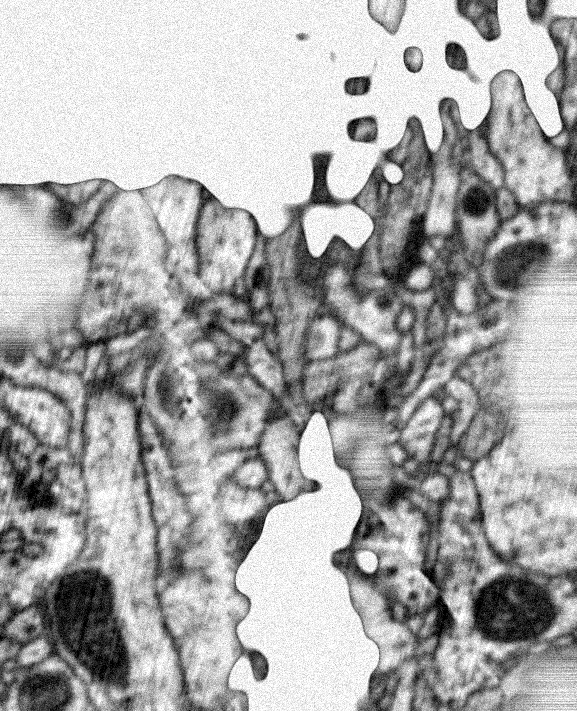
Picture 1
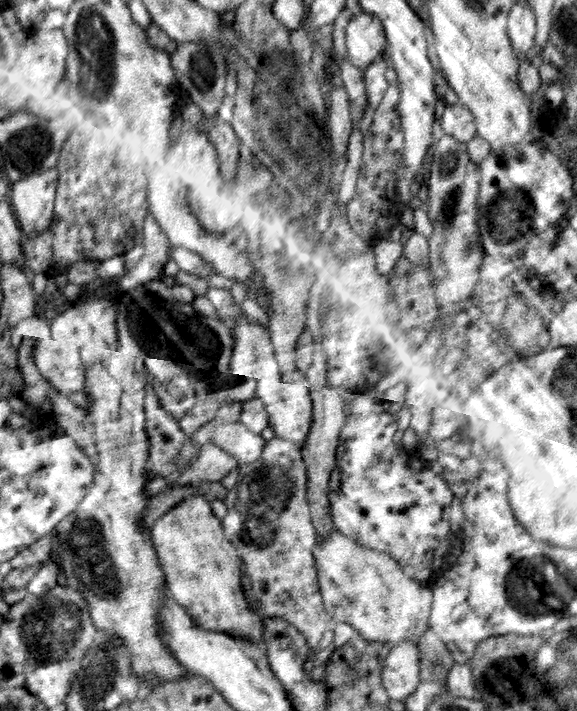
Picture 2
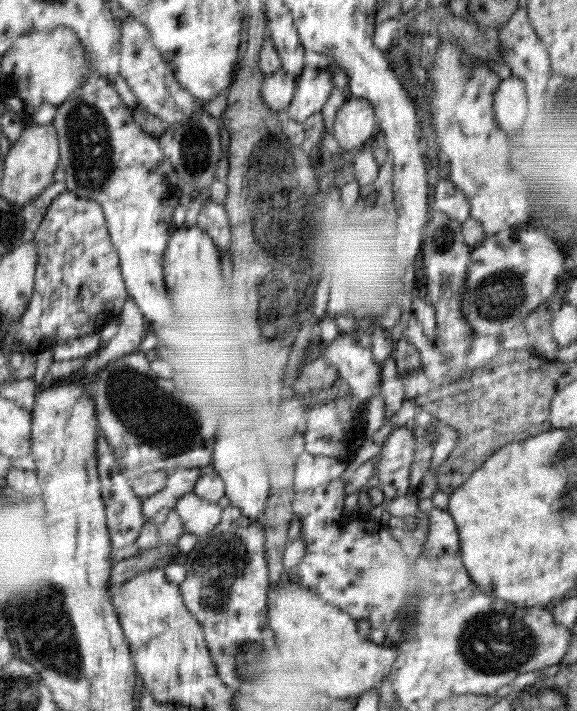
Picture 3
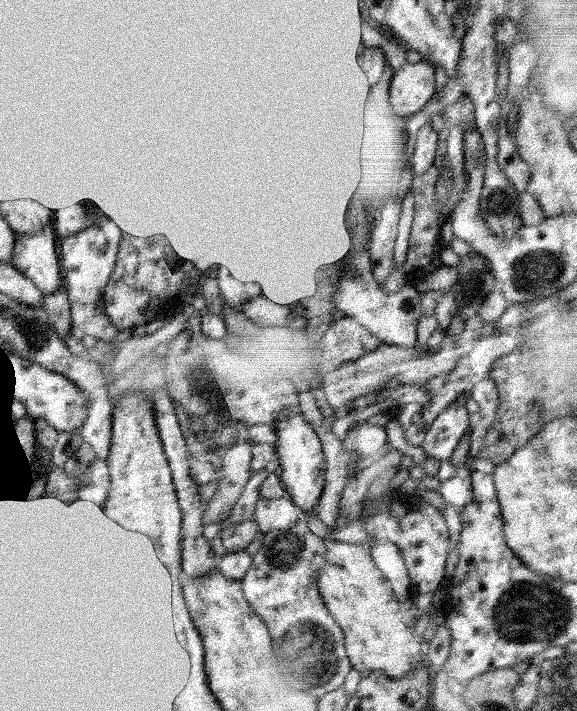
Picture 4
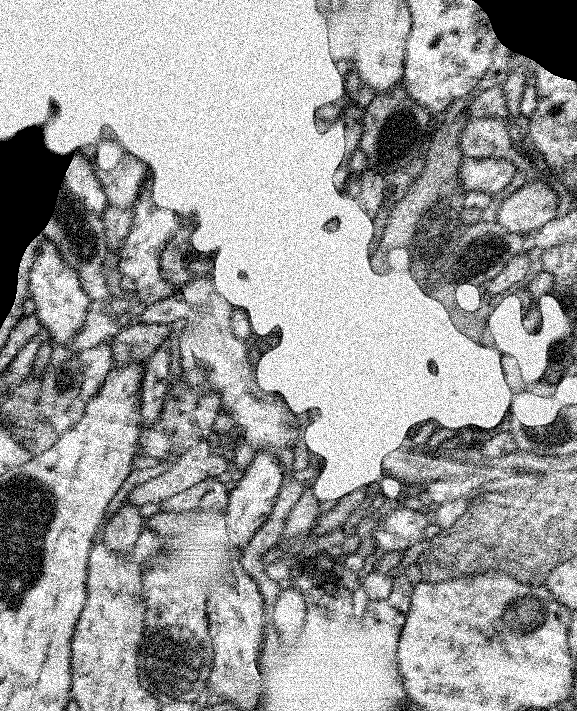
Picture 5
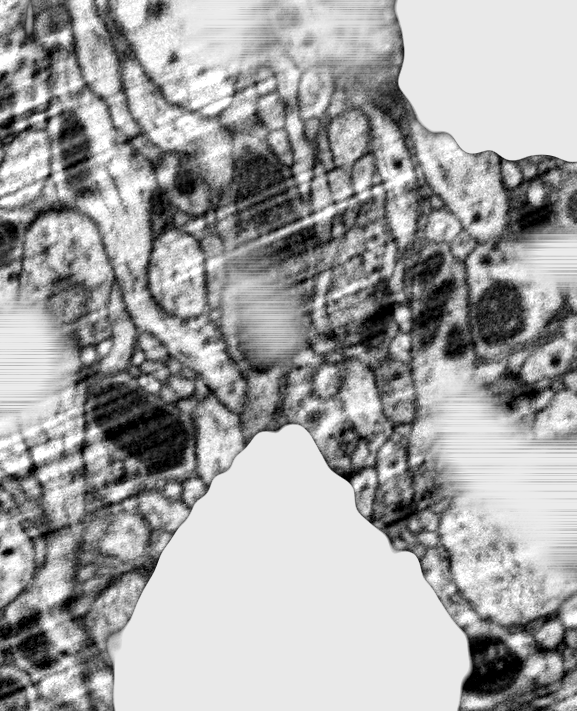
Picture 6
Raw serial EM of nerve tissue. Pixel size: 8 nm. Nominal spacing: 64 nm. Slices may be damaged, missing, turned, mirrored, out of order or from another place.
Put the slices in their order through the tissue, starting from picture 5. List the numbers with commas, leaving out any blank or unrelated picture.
5, 4, 1, 3, 2, 6

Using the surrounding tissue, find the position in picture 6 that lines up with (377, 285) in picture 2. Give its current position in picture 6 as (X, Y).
(365, 383)

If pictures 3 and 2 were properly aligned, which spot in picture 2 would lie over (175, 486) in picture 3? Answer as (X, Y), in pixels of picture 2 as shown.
(221, 419)

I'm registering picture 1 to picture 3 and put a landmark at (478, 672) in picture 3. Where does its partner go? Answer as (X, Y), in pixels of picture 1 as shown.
(497, 640)

